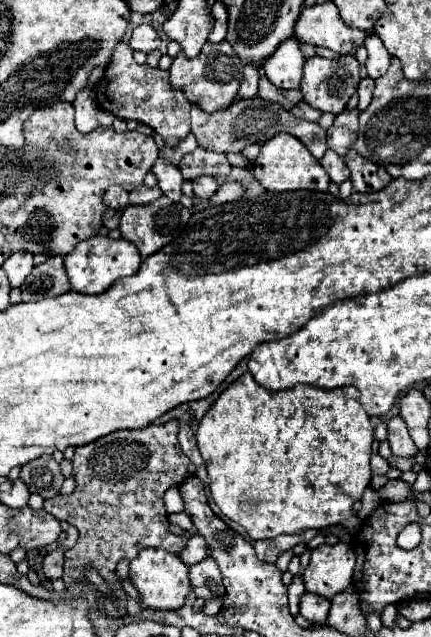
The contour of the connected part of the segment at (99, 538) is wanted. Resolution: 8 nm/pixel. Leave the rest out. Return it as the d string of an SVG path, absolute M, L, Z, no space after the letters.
M169 420L163 426L151 424L141 430L121 430L91 444L77 446L71 460L75 470L73 494L55 496L43 504L51 516L65 520L79 530L77 544L65 552L65 586L71 588L73 584L79 584L85 566L93 566L115 592L115 600L99 594L99 604L107 614L127 614L127 594L115 576L119 560L133 560L145 548L163 548L171 554L179 554L187 544L187 538L169 530L163 504L165 490L179 486L195 472L191 460L181 452L177 430L179 422Z

